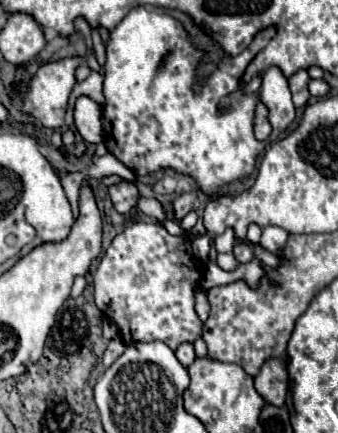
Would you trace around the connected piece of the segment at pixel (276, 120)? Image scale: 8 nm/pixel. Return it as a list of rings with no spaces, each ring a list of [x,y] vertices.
[[[281,70],[265,72],[263,86],[261,86],[261,100],[269,108],[269,114],[273,118],[275,138],[279,138],[279,134],[285,132],[291,126],[291,122],[295,120],[295,104],[291,100],[289,82],[281,74]]]

